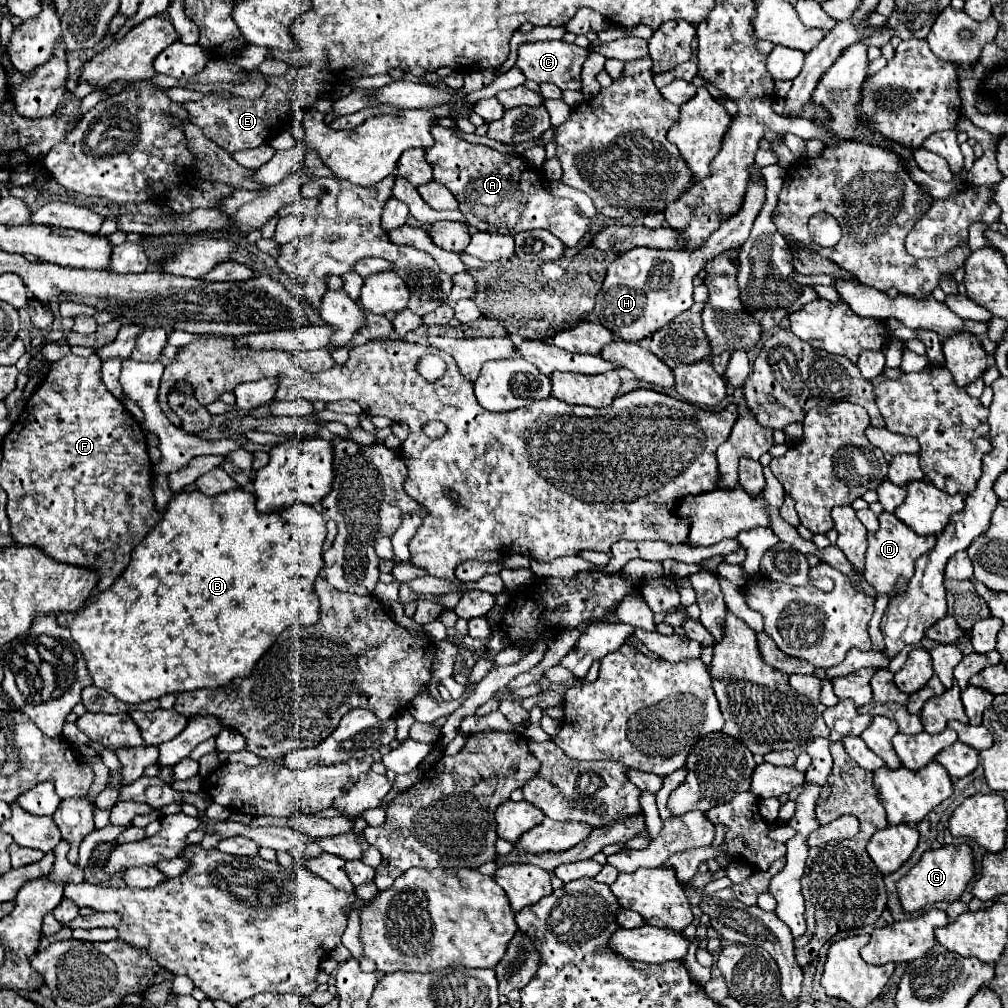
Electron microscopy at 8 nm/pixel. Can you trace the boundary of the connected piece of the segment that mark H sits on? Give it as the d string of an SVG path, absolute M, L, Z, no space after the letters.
M749 181L741 211L733 219L725 221L721 229L717 229L707 239L707 243L693 253L687 253L683 249L649 249L649 247L637 247L633 251L621 253L607 267L603 287L597 293L593 309L597 321L625 341L641 341L643 337L651 335L653 331L673 321L679 313L687 311L693 305L693 277L715 255L727 249L741 247L745 243L753 227L753 221L757 219L765 203L765 189L767 189L765 181Z

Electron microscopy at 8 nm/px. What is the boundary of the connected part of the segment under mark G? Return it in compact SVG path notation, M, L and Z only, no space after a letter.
M967 843L959 845L943 845L941 849L929 849L919 863L897 881L899 901L905 913L913 913L923 909L925 905L937 901L957 901L961 893L967 889L967 883L973 877L973 853Z

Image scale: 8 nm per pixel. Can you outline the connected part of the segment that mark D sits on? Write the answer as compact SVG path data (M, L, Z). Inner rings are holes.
M893 513L881 515L881 527L875 533L867 535L867 553L865 553L865 567L863 577L877 589L877 593L893 593L897 577L903 575L905 579L911 579L915 561L933 549L936 544L935 535L917 535L905 523L901 523Z

